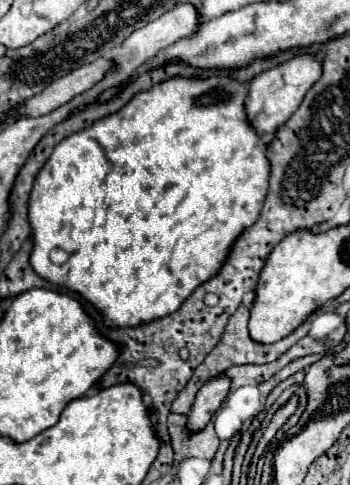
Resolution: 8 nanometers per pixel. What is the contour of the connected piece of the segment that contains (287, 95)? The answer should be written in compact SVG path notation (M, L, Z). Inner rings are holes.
M302 53L254 77L250 81L246 113L250 123L256 127L256 131L260 135L268 135L274 133L280 125L284 125L290 119L290 115L296 111L296 107L300 107L306 91L320 79L320 71L322 71L320 57L316 53Z

